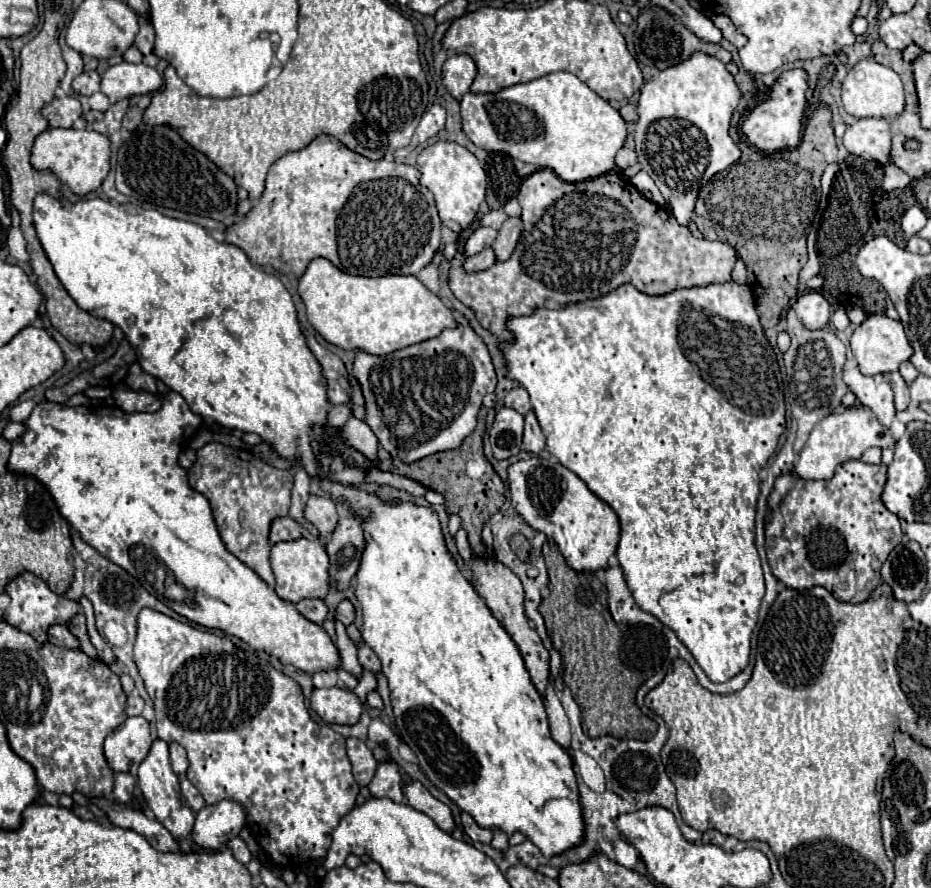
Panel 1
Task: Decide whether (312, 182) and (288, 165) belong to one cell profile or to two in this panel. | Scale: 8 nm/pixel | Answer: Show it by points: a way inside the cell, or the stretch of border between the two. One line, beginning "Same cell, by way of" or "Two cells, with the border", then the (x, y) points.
Same cell, by way of (300, 172)

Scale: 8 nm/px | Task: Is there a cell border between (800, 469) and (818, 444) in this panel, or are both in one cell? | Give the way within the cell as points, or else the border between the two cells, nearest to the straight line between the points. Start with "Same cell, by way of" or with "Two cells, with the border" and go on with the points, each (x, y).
Same cell, by way of (809, 457)

